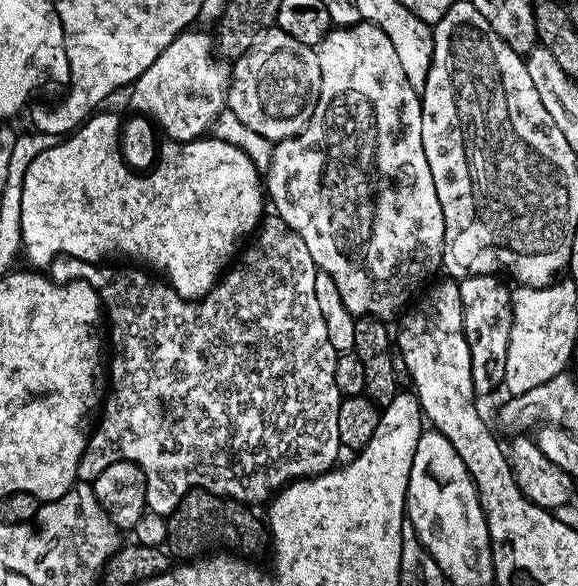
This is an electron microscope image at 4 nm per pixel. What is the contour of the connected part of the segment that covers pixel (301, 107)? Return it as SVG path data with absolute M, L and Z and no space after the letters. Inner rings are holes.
M273 27L233 61L230 89L226 95L228 111L244 126L264 134L272 142L298 136L306 129L320 98L320 58L311 45L296 42L283 28Z

